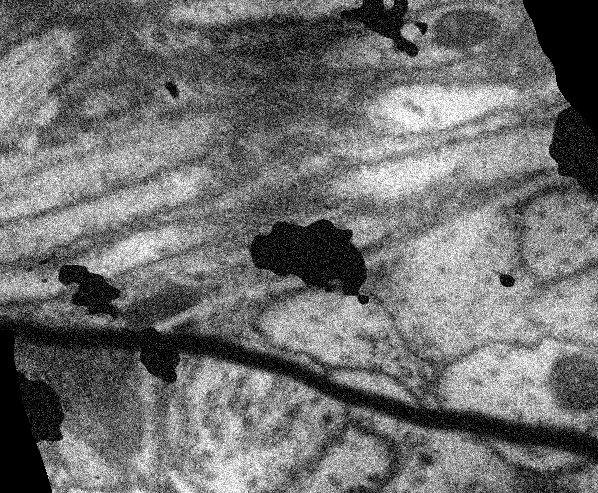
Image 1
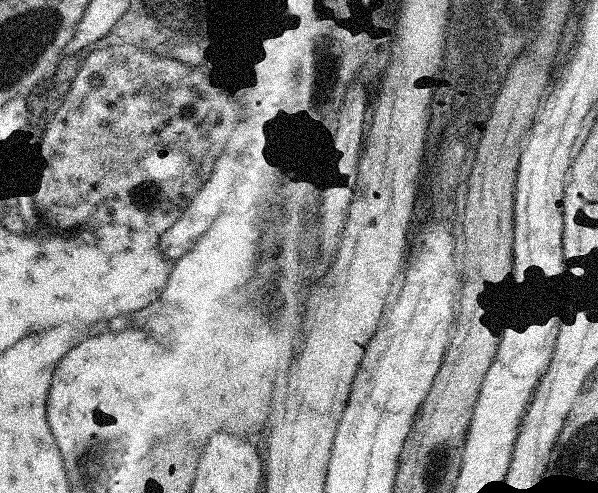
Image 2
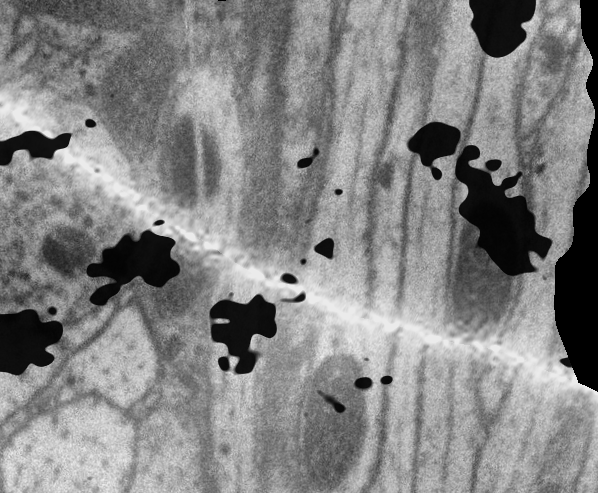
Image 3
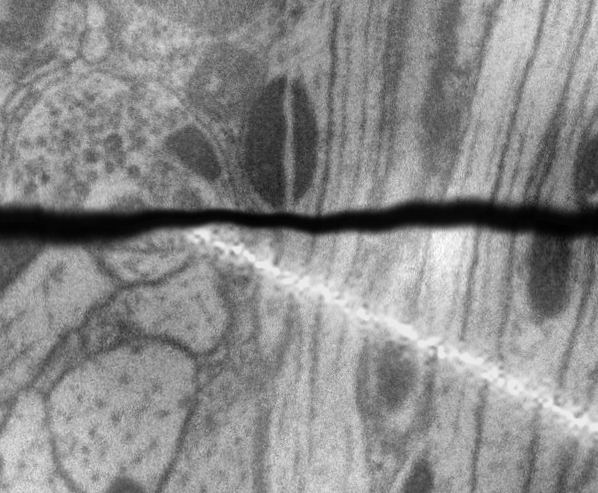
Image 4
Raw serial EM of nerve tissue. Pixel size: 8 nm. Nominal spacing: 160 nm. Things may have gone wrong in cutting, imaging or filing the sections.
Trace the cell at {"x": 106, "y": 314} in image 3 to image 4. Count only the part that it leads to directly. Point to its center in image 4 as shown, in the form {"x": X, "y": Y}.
{"x": 125, "y": 266}

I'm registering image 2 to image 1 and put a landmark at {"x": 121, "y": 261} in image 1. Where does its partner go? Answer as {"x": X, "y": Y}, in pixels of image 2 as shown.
{"x": 385, "y": 44}

